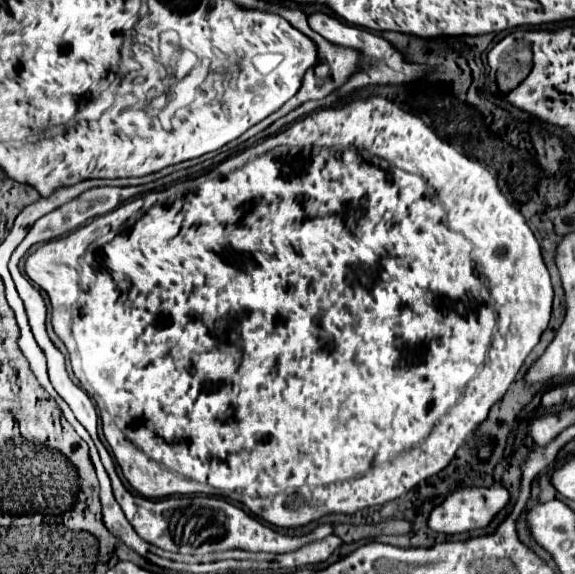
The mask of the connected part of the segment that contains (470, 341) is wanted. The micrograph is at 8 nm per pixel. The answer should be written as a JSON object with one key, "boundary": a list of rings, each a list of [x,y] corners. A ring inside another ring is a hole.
{"boundary":[[[382,97],[354,99],[352,103],[338,107],[338,109],[320,109],[320,111],[306,115],[306,119],[292,123],[288,129],[262,141],[260,145],[250,147],[244,153],[228,159],[228,163],[222,163],[220,167],[216,167],[208,175],[176,183],[164,191],[152,191],[152,193],[146,193],[142,197],[136,197],[136,199],[120,205],[116,211],[110,211],[102,217],[96,217],[92,223],[82,225],[60,239],[54,239],[54,241],[40,245],[34,253],[28,255],[26,273],[36,285],[40,285],[48,293],[50,303],[52,303],[52,325],[54,325],[56,335],[68,347],[74,375],[78,377],[82,389],[95,402],[102,420],[104,437],[110,443],[110,449],[112,449],[124,477],[140,495],[144,495],[148,499],[162,499],[168,495],[188,495],[188,493],[218,495],[218,497],[228,498],[229,501],[244,504],[251,513],[264,519],[264,521],[268,521],[270,525],[296,529],[296,527],[302,527],[310,521],[320,519],[326,513],[354,513],[354,511],[364,509],[364,507],[382,505],[386,501],[392,501],[392,499],[404,495],[420,481],[440,473],[452,461],[456,449],[478,427],[478,423],[482,423],[486,419],[488,409],[504,397],[506,389],[510,387],[516,373],[520,371],[524,359],[536,347],[536,343],[540,341],[540,335],[548,327],[552,299],[554,299],[550,273],[542,261],[540,245],[534,239],[534,233],[530,231],[524,215],[520,213],[520,209],[516,209],[502,195],[502,191],[496,183],[496,177],[484,165],[466,157],[460,148],[450,144],[445,139],[442,141],[434,132],[432,127],[426,126],[419,115],[402,111],[398,105],[394,105]],[[398,167],[410,167],[412,173],[402,171]]]}

